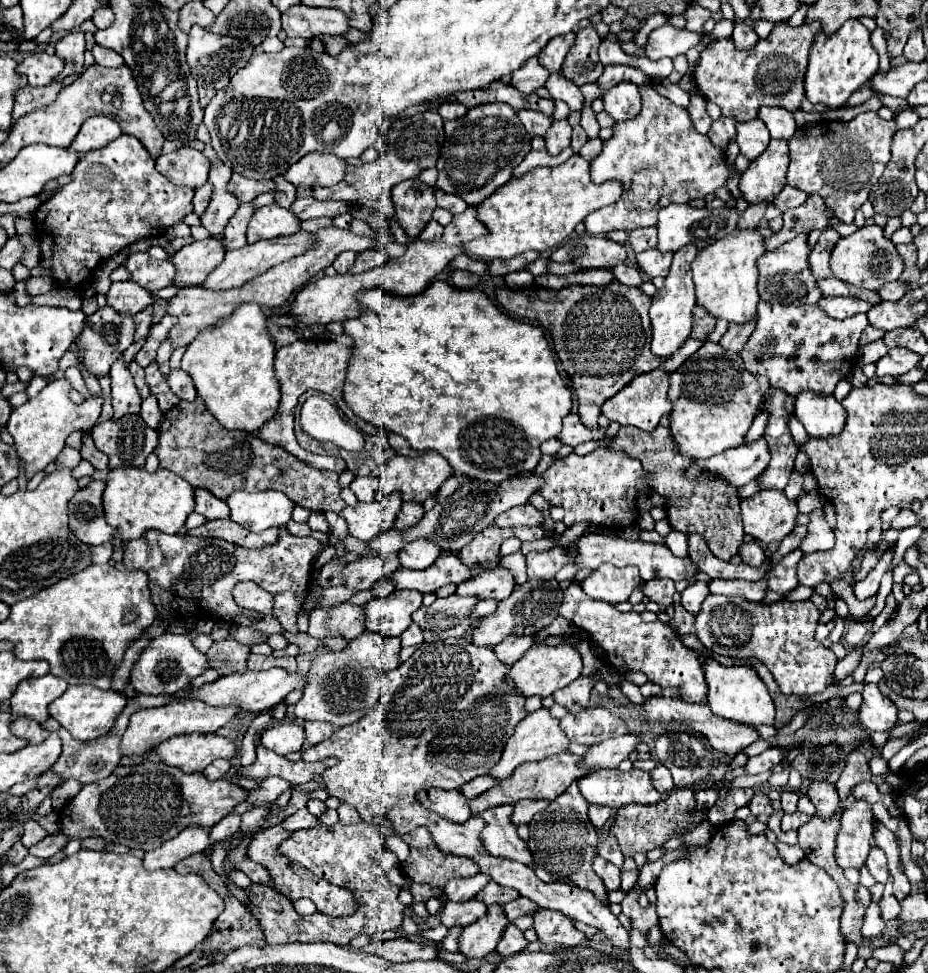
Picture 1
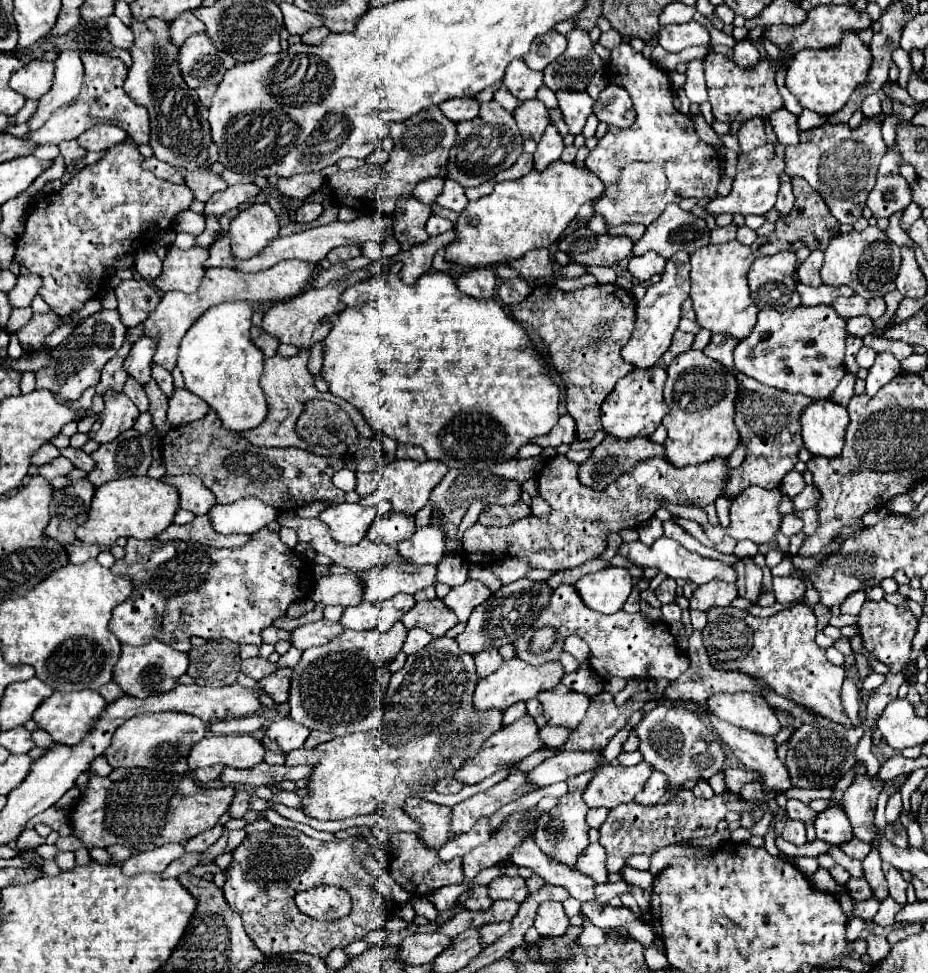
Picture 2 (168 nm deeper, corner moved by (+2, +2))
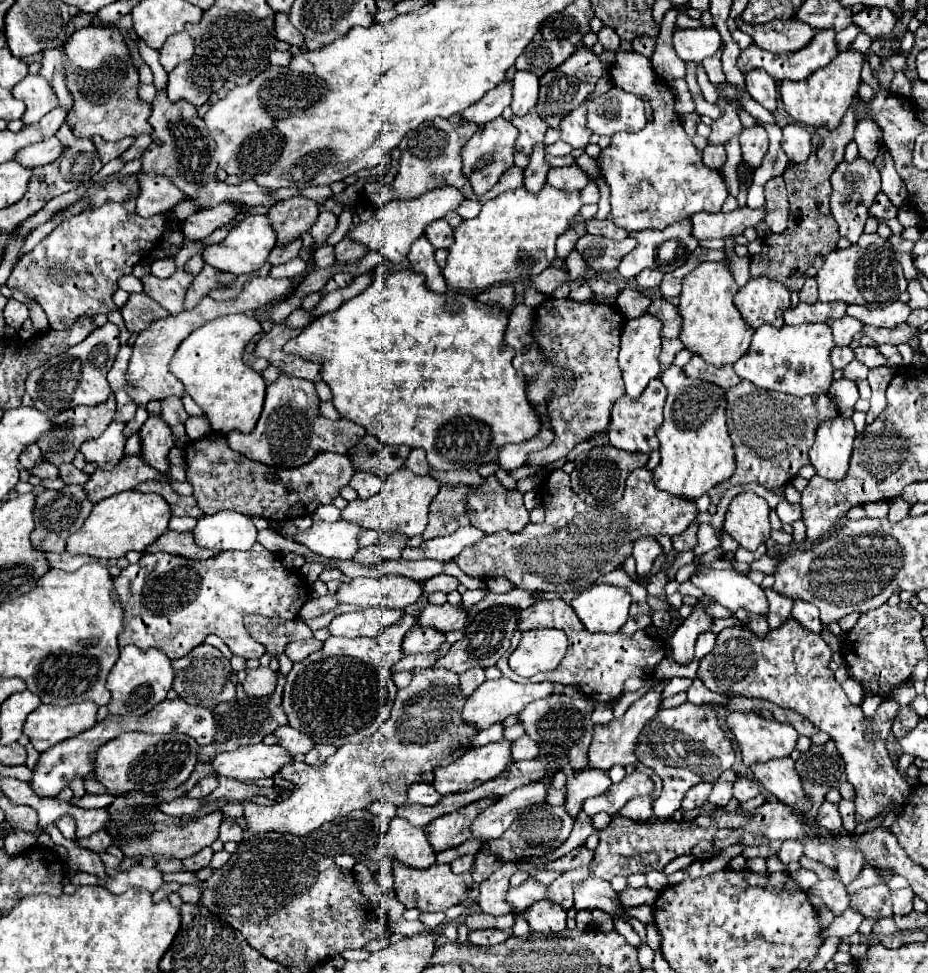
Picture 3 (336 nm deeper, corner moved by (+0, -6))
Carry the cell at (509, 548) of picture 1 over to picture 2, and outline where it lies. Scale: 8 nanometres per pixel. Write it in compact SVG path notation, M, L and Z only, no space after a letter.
M388 564L382 568L372 568L360 574L362 600L380 602L394 594L416 594L418 590L432 586L436 576L434 564Z

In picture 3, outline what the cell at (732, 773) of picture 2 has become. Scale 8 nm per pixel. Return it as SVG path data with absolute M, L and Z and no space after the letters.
M734 770L724 772L724 774L714 782L714 788L712 788L712 794L710 794L708 802L718 804L720 808L724 808L724 806L734 798L734 796L732 796L732 786L734 786L736 778L738 778L738 774L736 774Z

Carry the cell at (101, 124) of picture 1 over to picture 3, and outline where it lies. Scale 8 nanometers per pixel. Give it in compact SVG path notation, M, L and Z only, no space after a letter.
M94 136L92 142L94 142L96 150L98 150L100 160L106 164L106 162L118 158L130 144L134 144L134 138L124 138L124 140L118 140L118 142L106 142L100 136Z

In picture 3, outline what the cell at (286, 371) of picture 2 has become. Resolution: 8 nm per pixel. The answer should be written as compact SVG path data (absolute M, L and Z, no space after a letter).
M282 374L278 380L266 386L264 410L256 428L250 434L242 434L238 430L230 432L226 434L226 440L232 450L252 460L264 462L268 466L296 468L326 450L346 454L362 436L366 436L364 428L352 424L350 420L322 418L318 414L318 406L320 406L320 398L310 380L298 380L294 376Z

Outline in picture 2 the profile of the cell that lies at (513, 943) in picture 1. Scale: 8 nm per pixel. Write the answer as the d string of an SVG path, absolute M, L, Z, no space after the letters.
M496 922L496 924L486 924L484 928L480 928L480 940L484 946L496 942L500 936L504 936L508 932L510 924L508 922Z

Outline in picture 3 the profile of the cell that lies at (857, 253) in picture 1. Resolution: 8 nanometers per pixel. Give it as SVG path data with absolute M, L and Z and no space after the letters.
M850 246L846 250L834 250L826 256L824 266L816 274L820 302L844 300L846 304L860 304L866 308L882 308L900 298L906 290L906 278L900 262L886 246Z

